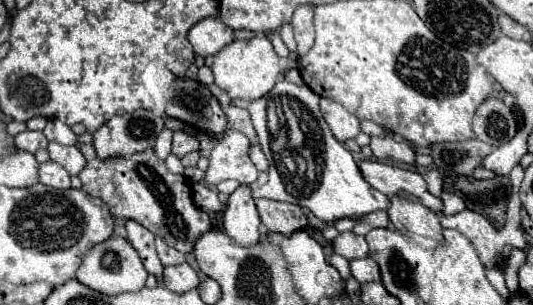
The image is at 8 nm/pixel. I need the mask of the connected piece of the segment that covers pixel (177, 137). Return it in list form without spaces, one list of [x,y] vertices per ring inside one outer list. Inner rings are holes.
[[[176,131],[176,133],[174,133],[172,153],[174,153],[176,157],[182,159],[186,153],[196,151],[198,147],[200,147],[200,141],[198,141],[194,135],[190,135],[190,133],[186,133],[186,131]]]

